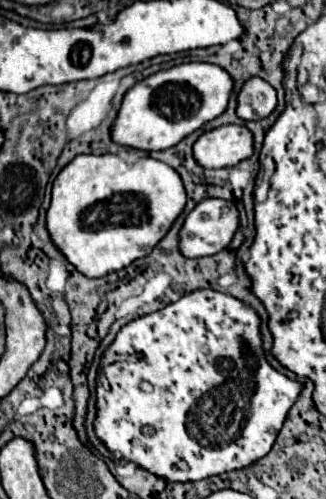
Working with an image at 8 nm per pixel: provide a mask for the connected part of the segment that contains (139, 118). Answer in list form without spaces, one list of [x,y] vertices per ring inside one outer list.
[[[182,63],[158,71],[136,83],[124,95],[118,119],[112,127],[112,139],[120,145],[144,151],[162,151],[178,145],[184,137],[228,109],[232,89],[234,79],[230,73],[212,63]]]

